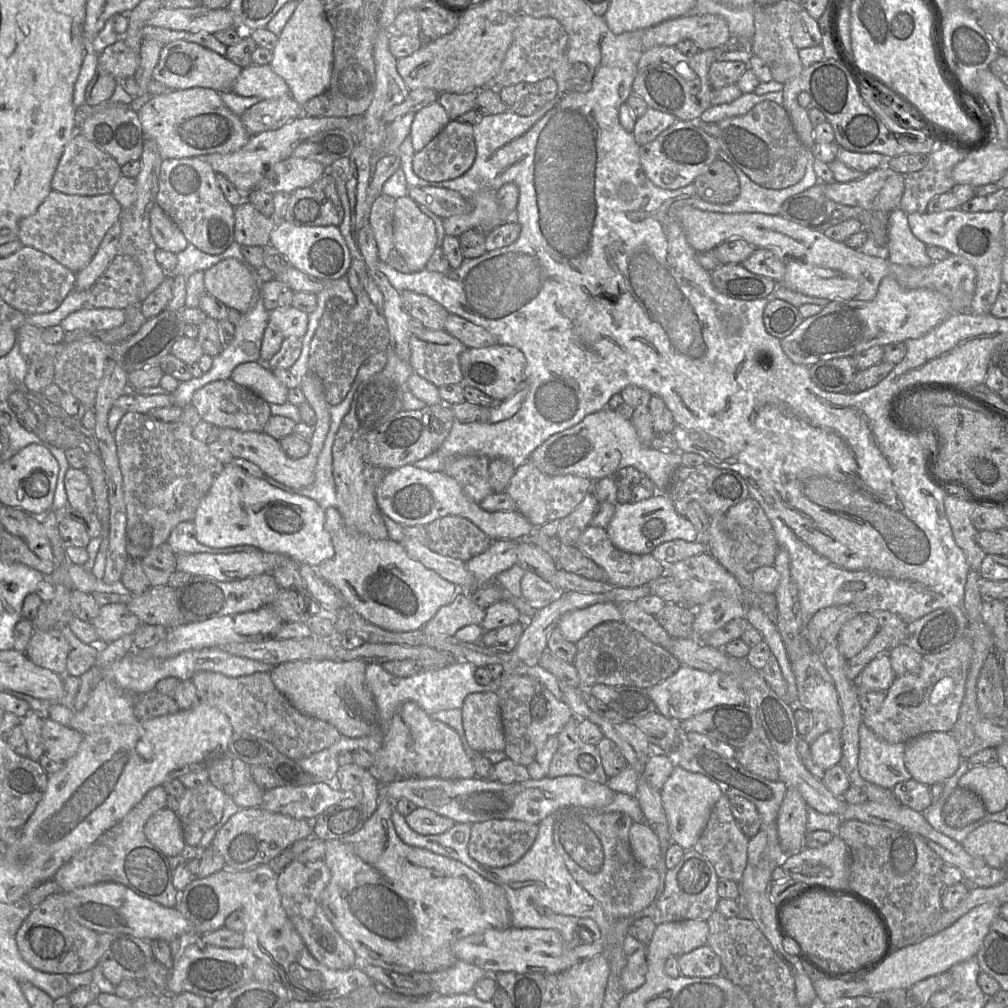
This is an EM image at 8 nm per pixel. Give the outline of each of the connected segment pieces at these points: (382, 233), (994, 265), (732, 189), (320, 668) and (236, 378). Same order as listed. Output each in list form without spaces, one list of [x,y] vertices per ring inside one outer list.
[[[380,194],[370,206],[369,225],[378,248],[380,261],[402,273],[411,273],[405,260],[394,247],[394,208],[396,199]]]
[[[961,208],[935,213],[909,213],[908,222],[914,236],[927,246],[938,246],[950,254],[965,258],[976,272],[976,289],[970,312],[988,314],[1000,293],[1002,260],[1005,254],[1003,240],[1003,213],[966,212]]]
[[[715,159],[694,184],[703,201],[716,205],[729,204],[740,193],[738,176],[725,160]]]
[[[299,660],[285,662],[270,671],[275,687],[302,714],[323,720],[333,725],[343,737],[362,738],[380,730],[378,708],[366,685],[365,673],[368,663],[363,660]]]
[[[260,361],[238,365],[232,371],[230,378],[235,383],[252,390],[269,404],[288,402],[289,388]]]

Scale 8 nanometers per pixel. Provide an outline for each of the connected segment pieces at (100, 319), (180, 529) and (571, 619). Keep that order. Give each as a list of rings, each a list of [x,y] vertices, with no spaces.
[[[85,306],[69,314],[60,323],[65,332],[88,330],[93,333],[104,333],[120,327],[125,322],[125,310],[113,308],[92,308]]]
[[[191,521],[179,523],[170,533],[167,543],[176,555],[203,552],[211,554],[230,554],[234,552],[253,552],[258,550],[251,545],[238,545],[228,548],[211,548],[203,545],[197,540],[195,526]]]
[[[604,602],[565,614],[560,619],[558,628],[568,642],[576,644],[597,625],[616,621],[622,621],[618,605],[612,602]]]

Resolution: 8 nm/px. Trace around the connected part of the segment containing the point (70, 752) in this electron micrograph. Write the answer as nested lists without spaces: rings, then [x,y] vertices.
[[[43,716],[42,741],[49,758],[66,762],[76,754],[83,737],[79,731]]]

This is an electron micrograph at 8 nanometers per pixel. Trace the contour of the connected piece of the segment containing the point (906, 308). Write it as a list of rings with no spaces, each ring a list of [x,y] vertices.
[[[884,277],[871,301],[832,300],[818,314],[804,319],[780,342],[791,361],[811,366],[823,360],[854,356],[872,346],[920,338],[951,313],[947,298],[940,292],[926,288],[905,289],[895,279]]]

